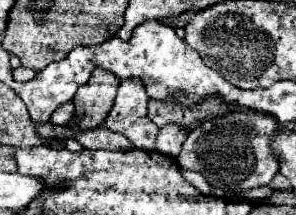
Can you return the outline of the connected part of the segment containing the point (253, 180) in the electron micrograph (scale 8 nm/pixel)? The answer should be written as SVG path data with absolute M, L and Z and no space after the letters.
M236 110L200 122L190 130L188 140L178 154L182 168L200 172L206 182L218 192L248 192L266 186L278 172L278 154L272 150L272 140L280 124L276 118L254 110Z

